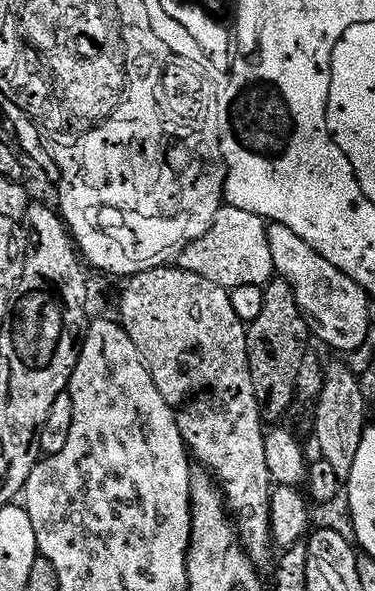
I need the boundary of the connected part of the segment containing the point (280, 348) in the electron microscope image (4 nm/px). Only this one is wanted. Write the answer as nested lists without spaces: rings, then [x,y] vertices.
[[[280,277],[274,278],[264,288],[264,293],[265,308],[248,328],[248,353],[260,412],[271,422],[281,418],[295,399],[313,334],[310,322],[300,310],[296,295],[287,281]]]

